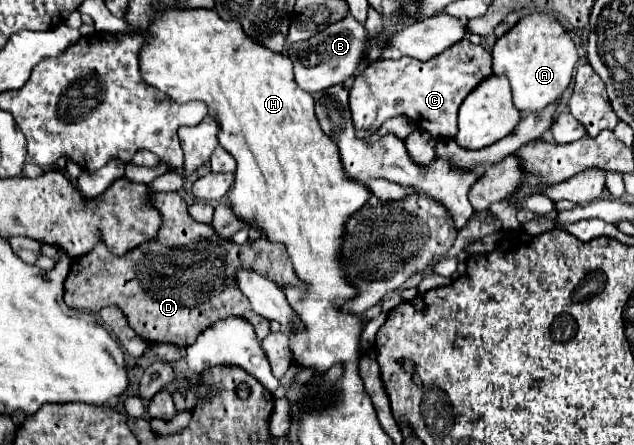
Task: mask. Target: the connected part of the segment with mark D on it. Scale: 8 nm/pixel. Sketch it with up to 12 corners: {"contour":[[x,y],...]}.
{"contour":[[154,192],[156,238],[72,262],[66,304],[122,308],[190,346],[236,314],[236,270],[300,284],[282,244],[242,246]]}

